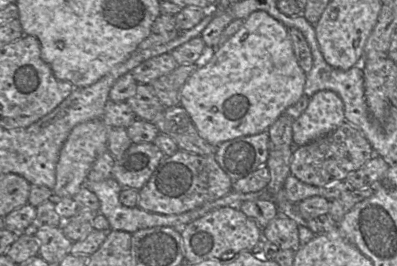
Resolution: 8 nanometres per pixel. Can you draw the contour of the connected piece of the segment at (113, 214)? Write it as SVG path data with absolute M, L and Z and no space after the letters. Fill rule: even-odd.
M110 177L108 179L99 182L87 182L86 179L85 185L88 187L90 191L95 193L96 196L98 197L100 201L99 213L101 213L103 216L106 217L106 219L110 224L111 229L113 231L129 232L130 234L133 234L138 230L151 228L151 227L169 226L175 229L181 229L185 227L187 224L189 224L190 222L197 220L198 218L206 215L208 212L212 210L222 208L222 207L240 207L241 204L241 202L239 202L240 200L246 200L246 199L273 200L271 195L266 190L266 188L261 191L252 192L252 193L239 193L232 190L227 195L219 199L216 199L214 201L205 203L202 206L197 207L191 211L187 211L185 213L181 213L178 215L162 215L158 213L145 211L137 206L136 207L124 206L119 199L123 187L113 177Z

